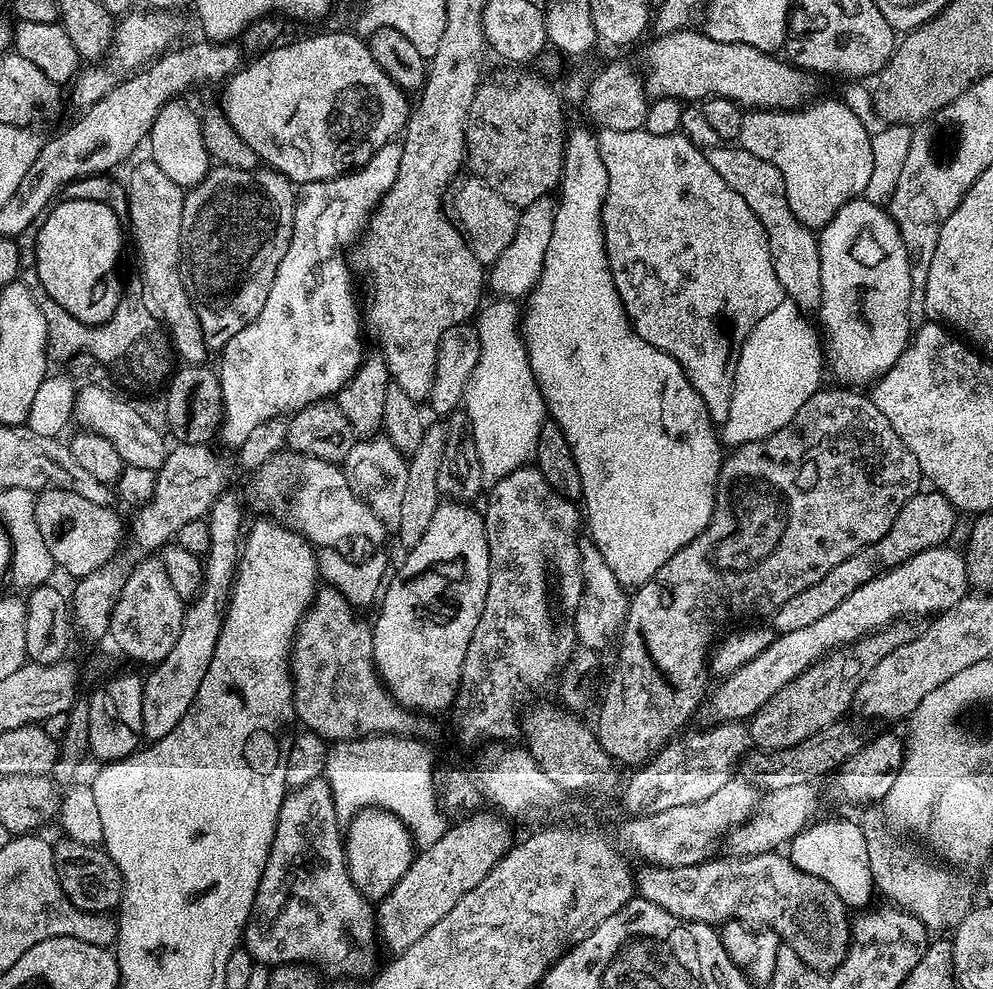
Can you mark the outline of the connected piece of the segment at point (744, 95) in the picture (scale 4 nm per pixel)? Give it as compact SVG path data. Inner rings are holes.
M692 31L666 32L657 35L657 40L649 42L648 49L644 52L644 68L642 67L644 90L649 97L672 97L681 102L700 102L710 96L721 96L748 110L795 110L809 98L817 95L817 77L802 68L797 68L787 59L762 50L754 50L754 46L714 42L705 36L703 31Z

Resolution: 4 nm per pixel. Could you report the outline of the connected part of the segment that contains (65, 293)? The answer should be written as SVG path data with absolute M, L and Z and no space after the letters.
M65 198L53 203L46 213L46 222L37 233L34 263L46 294L83 323L106 322L118 306L122 289L116 269L120 264L121 217L103 201Z

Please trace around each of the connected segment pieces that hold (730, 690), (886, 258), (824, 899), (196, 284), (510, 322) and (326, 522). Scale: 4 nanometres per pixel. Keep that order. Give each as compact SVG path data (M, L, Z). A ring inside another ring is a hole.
M941 546L926 550L922 554L914 554L914 558L902 562L896 568L891 568L889 572L883 572L880 576L875 576L870 582L866 582L866 586L858 586L858 590L854 590L854 594L850 594L850 598L846 598L846 602L842 602L842 606L834 606L834 610L830 610L830 614L824 615L823 618L818 618L818 622L804 627L803 630L790 630L789 632L779 633L772 639L770 646L766 646L766 650L762 650L762 654L758 654L758 658L746 662L746 666L742 666L738 670L734 670L729 676L723 677L717 683L720 685L713 692L711 689L710 695L706 700L709 721L747 721L782 686L789 684L794 678L798 678L798 674L805 672L821 656L828 655L829 652L836 648L843 648L845 644L852 644L855 640L863 640L864 637L872 632L878 632L887 624L894 624L898 620L920 618L916 616L935 617L950 606L958 603L962 597L968 595L969 591L970 585L968 575L966 574L966 562L957 549L955 552L952 546Z
M857 198L848 204L842 206L842 210L838 210L838 214L834 214L834 218L824 228L819 229L818 239L820 242L820 269L822 270L822 290L820 291L820 306L818 315L824 323L824 332L822 328L822 336L826 341L826 360L830 365L830 372L837 376L839 383L844 386L865 386L871 385L873 382L885 376L888 371L898 362L898 358L908 349L910 337L914 332L914 325L908 317L908 307L910 306L910 262L906 258L906 242L902 242L902 234L898 230L898 226L888 215L883 207L880 208L876 204L871 204L868 198Z
M779 851L758 854L757 856L734 856L728 854L725 857L725 860L709 858L703 860L701 864L695 864L694 866L678 866L677 868L641 867L641 872L637 871L634 876L635 895L646 902L654 902L654 906L662 906L662 910L674 914L674 918L678 918L679 920L693 920L699 924L711 924L713 926L726 924L730 920L739 920L740 923L749 925L757 930L770 928L780 937L783 943L790 946L790 950L794 950L794 954L798 954L798 958L802 958L802 962L806 962L808 968L813 968L815 972L832 972L844 961L848 953L848 942L852 938L850 909L844 904L842 898L831 889L831 886L827 885L826 882L820 880L818 877L815 877L814 874L804 873L787 855L781 854Z
M212 166L202 182L185 191L178 248L186 261L182 272L186 277L188 294L192 297L192 308L198 314L204 342L209 349L223 350L226 342L230 342L242 326L252 322L258 316L258 310L266 304L266 294L270 294L274 274L278 274L278 262L282 262L294 234L297 195L291 180L267 166L253 171Z
M492 298L487 304L488 301L479 309L474 320L481 354L467 382L462 404L468 414L468 425L472 428L482 474L485 481L495 482L506 474L525 467L535 457L538 430L542 430L544 425L546 409L534 374L530 370L530 358L524 345L524 338L520 335L522 314L518 308L516 310L517 301L512 298Z
M281 450L275 455L269 457L267 461L259 468L255 469L251 473L252 481L248 484L248 496L252 499L252 504L256 508L269 508L272 512L284 512L288 508L288 520L287 523L291 525L295 531L299 532L309 544L317 547L343 547L348 543L350 538L364 538L366 541L375 544L375 549L383 549L385 547L384 542L384 528L386 528L385 521L378 518L378 514L374 514L374 510L370 510L370 506L366 506L366 502L362 502L362 498L358 498L358 494L354 494L354 490L350 490L350 486L346 482L344 477L344 469L340 464L331 464L326 462L322 458L314 458L313 456L301 456L291 450Z

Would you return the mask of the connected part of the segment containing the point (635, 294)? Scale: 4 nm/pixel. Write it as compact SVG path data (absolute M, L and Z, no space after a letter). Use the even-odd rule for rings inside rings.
M604 128L599 133L599 137L602 163L606 165L606 178L608 179L600 221L604 231L604 249L606 250L608 265L612 271L612 281L618 282L616 289L620 295L620 300L626 300L624 313L628 315L628 321L632 323L632 329L643 340L658 346L658 350L662 350L671 356L672 344L668 344L668 336L672 336L672 332L680 332L680 336L684 336L684 328L688 328L688 332L692 332L692 328L714 328L714 332L712 332L712 356L700 356L700 386L694 386L694 390L698 390L702 402L706 402L706 410L710 414L712 423L722 426L730 414L732 379L736 373L738 352L734 344L732 348L732 340L743 342L748 337L748 329L757 324L766 314L770 314L770 310L774 310L774 306L778 306L780 300L785 299L784 292L778 282L778 274L774 274L774 262L770 258L770 252L766 252L766 264L760 264L760 260L748 260L748 252L744 252L744 248L732 248L732 256L728 256L728 260L720 260L720 244L708 244L708 240L712 240L712 232L716 232L716 228L712 228L712 224L716 224L716 216L712 216L712 208L708 208L708 204L712 204L712 196L716 196L716 184L712 184L712 180L708 180L708 176L704 176L704 162L708 159L707 155L697 145L693 144L687 136L683 134L670 136L652 134L645 131L644 128L638 130Z

